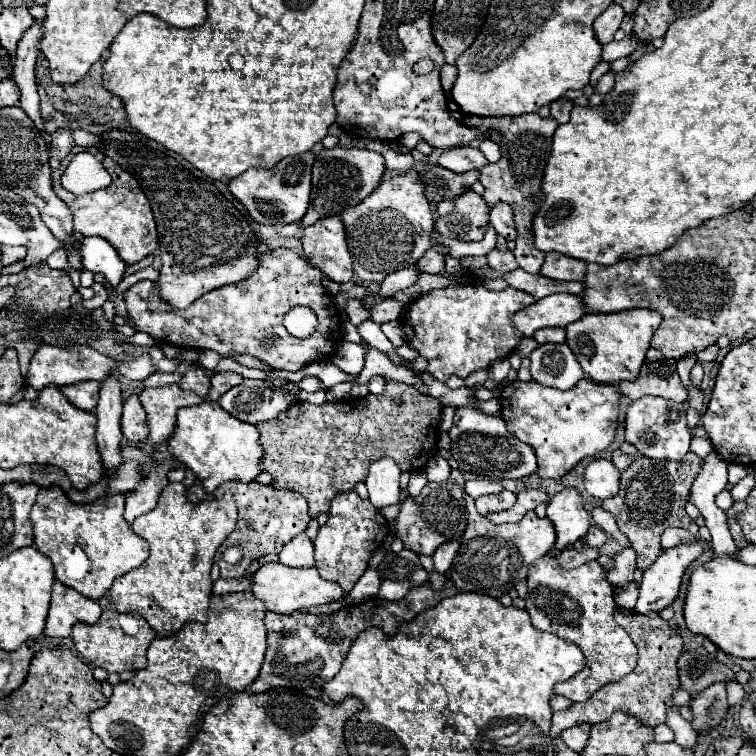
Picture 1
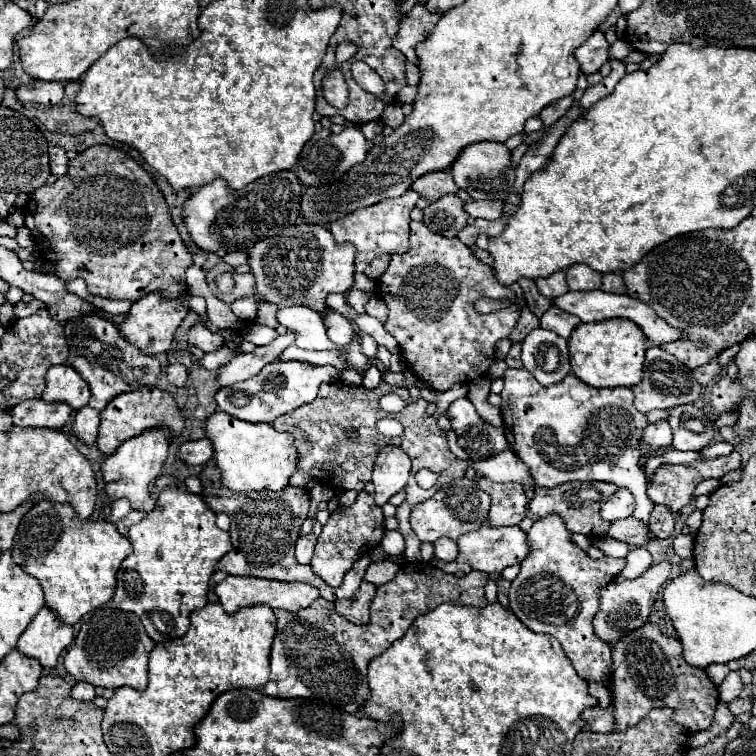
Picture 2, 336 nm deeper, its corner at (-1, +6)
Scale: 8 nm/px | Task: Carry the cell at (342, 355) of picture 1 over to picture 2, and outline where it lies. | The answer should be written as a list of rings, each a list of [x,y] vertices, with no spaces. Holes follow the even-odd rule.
[[[272,362],[264,366],[264,370],[256,376],[228,388],[220,388],[216,392],[216,404],[222,412],[238,420],[272,424],[278,416],[312,402],[322,382],[338,382],[338,380],[340,372],[332,366],[312,366],[304,362]]]

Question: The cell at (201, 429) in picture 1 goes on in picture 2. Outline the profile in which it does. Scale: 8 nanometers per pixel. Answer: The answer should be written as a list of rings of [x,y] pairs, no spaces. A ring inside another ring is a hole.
[[[218,410],[206,420],[206,434],[214,444],[214,458],[222,470],[222,482],[232,492],[280,492],[296,472],[298,450],[294,436],[274,430],[270,424],[248,424]]]

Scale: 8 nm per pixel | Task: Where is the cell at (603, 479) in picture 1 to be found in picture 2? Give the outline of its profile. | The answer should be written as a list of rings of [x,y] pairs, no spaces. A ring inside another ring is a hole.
[[[620,488],[608,502],[602,504],[600,508],[600,516],[608,522],[616,522],[616,520],[622,520],[622,518],[628,518],[632,516],[634,512],[634,498],[628,490]]]

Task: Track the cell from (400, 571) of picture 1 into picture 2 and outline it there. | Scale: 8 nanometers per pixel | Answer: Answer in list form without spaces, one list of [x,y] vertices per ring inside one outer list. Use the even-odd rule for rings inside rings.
[[[362,582],[360,590],[354,594],[354,598],[336,600],[334,610],[354,624],[368,624],[370,622],[368,606],[370,606],[374,594],[376,594],[376,586],[370,582]]]

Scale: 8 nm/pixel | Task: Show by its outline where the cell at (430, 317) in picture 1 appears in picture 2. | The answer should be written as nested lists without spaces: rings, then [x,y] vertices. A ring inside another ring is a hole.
[[[410,222],[410,250],[406,254],[392,256],[390,266],[376,280],[376,294],[390,308],[390,318],[384,328],[398,340],[406,368],[438,392],[446,392],[456,382],[470,384],[472,380],[484,376],[494,362],[496,342],[506,338],[520,318],[520,310],[514,304],[516,294],[508,286],[500,286],[494,280],[490,266],[482,264],[458,238],[444,238],[434,234],[424,226],[424,222]],[[478,298],[510,300],[512,304],[508,308],[480,316],[474,310],[474,302]]]

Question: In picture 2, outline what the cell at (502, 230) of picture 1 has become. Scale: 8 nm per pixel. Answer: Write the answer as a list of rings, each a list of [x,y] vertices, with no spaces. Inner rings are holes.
[[[472,200],[464,204],[464,210],[472,218],[484,218],[484,220],[496,220],[502,216],[504,202],[502,200]]]

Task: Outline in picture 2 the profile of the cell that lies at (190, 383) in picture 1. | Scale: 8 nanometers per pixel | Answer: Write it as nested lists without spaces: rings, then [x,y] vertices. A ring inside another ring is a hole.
[[[174,362],[166,368],[166,378],[172,386],[184,386],[186,380],[188,380],[188,372],[186,372],[186,366],[180,364],[180,362]]]

